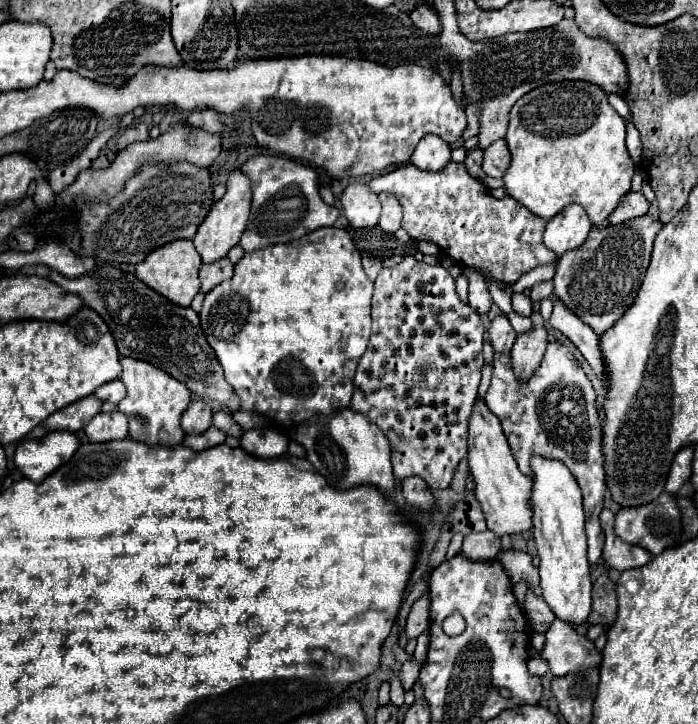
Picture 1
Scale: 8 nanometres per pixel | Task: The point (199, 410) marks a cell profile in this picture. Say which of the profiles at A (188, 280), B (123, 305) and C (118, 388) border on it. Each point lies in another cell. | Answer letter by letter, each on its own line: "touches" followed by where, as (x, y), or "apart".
A: apart
B: touches (202, 398)
C: apart

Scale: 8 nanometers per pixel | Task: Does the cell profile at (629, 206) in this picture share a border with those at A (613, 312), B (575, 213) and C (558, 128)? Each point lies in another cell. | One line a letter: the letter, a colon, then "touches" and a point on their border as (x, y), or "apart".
A: touches (628, 220)
B: apart
C: touches (618, 203)

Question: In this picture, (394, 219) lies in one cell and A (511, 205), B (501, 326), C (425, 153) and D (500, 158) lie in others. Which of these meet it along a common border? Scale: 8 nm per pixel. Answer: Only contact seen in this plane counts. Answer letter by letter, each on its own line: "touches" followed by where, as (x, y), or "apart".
A: touches (398, 202)
B: apart
C: apart
D: apart

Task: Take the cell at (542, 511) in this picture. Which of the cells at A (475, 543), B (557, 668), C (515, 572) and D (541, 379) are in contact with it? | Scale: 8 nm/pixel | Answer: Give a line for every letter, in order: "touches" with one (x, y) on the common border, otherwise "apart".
A: apart
B: touches (565, 621)
C: touches (540, 581)
D: touches (579, 493)

